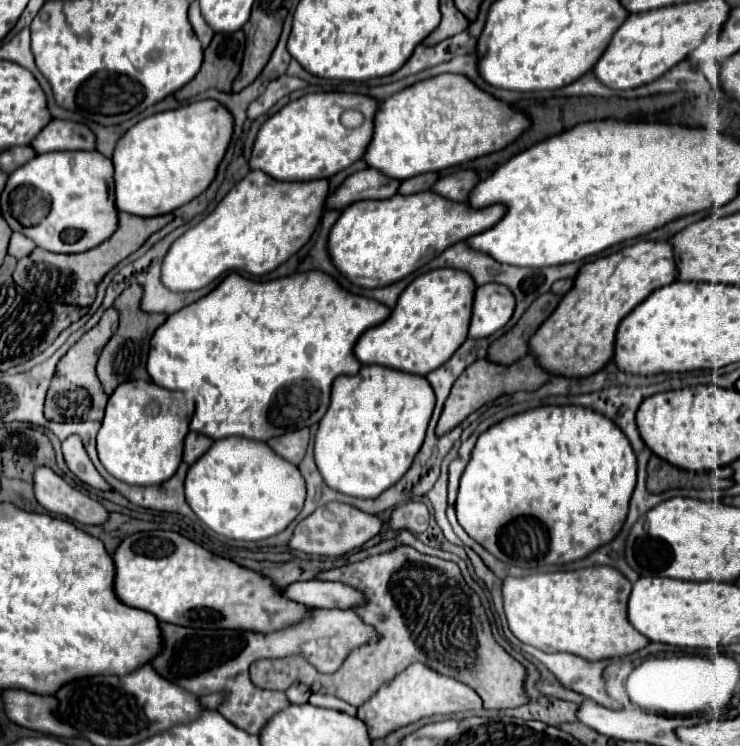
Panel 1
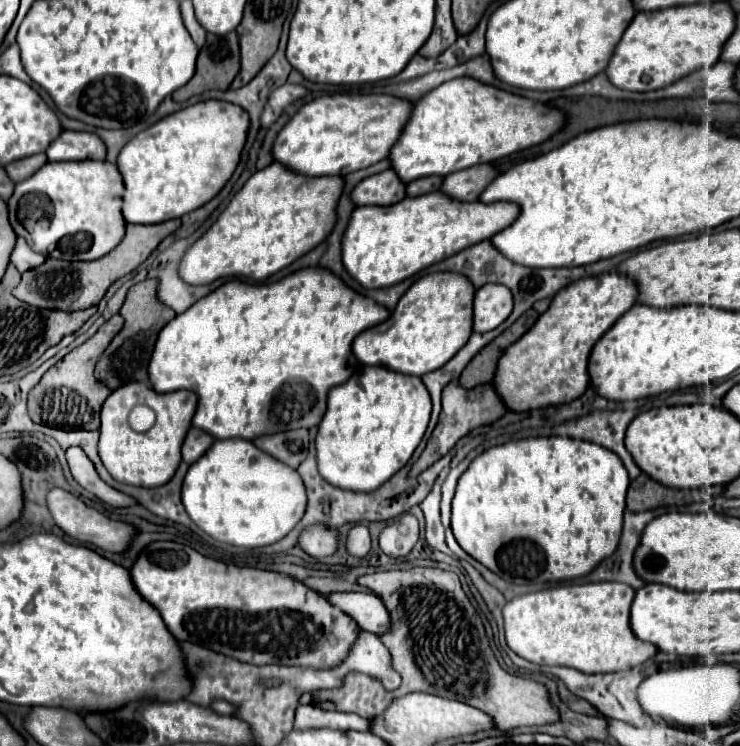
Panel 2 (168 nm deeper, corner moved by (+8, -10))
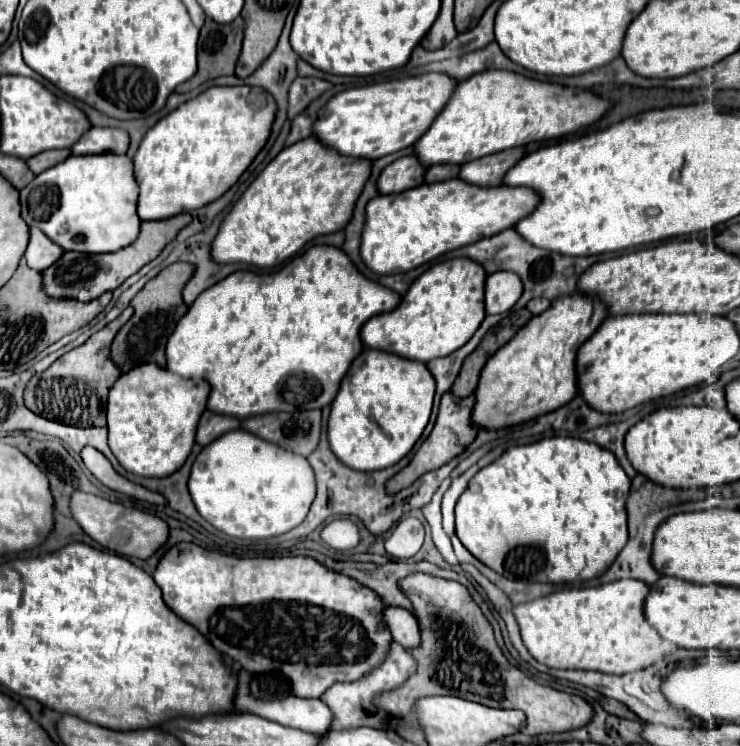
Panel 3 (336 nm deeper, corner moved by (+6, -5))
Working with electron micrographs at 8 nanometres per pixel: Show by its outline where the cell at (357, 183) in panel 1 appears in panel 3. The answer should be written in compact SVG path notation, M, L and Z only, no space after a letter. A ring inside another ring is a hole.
M404 156L386 166L378 178L380 194L394 194L424 184L426 166L416 156Z

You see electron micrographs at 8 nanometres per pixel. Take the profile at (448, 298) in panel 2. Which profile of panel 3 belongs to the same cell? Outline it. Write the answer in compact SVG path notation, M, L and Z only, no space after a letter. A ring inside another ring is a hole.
M470 258L438 262L414 280L396 310L372 316L362 326L362 340L370 348L394 352L418 362L430 362L434 358L448 356L472 338L486 316L484 282L484 268Z

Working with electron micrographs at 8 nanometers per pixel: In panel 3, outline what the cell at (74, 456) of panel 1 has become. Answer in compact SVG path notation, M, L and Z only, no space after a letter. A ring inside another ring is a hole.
M86 446L86 448L82 450L82 460L84 460L86 468L88 468L104 486L108 486L108 488L112 488L112 490L116 490L116 492L122 492L122 494L126 494L126 496L132 496L132 498L150 502L150 504L162 504L162 506L168 504L162 494L152 492L152 490L148 490L148 488L140 486L140 484L134 484L134 482L126 480L124 476L120 476L120 474L112 468L110 460L108 460L102 452L98 452L98 450Z

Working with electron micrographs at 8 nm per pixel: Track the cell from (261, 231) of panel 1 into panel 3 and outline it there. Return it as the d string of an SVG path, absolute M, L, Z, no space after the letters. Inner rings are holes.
M316 136L304 138L292 146L286 146L248 186L230 214L224 218L220 232L214 240L214 258L218 262L246 262L260 268L272 268L292 258L306 242L318 234L338 232L350 222L354 204L364 190L366 180L372 172L372 160L368 158L346 158L336 150L324 146Z

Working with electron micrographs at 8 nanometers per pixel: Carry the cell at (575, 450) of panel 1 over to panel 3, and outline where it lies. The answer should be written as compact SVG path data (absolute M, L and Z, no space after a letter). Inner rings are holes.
M544 438L534 444L512 446L498 460L494 460L492 464L482 468L470 480L470 486L466 488L466 492L462 494L462 498L458 500L458 506L456 506L456 536L468 548L468 552L472 552L482 564L486 564L488 568L494 568L498 574L502 574L510 580L532 582L532 574L534 574L534 582L542 582L542 584L546 584L546 582L550 582L550 584L584 582L584 580L602 576L608 570L608 566L614 562L614 558L620 554L622 546L626 546L626 542L628 542L628 528L626 528L628 490L630 490L630 478L618 466L616 458L610 456L610 452L602 450L600 446L590 446L590 442L582 442L582 440L574 440L574 438Z

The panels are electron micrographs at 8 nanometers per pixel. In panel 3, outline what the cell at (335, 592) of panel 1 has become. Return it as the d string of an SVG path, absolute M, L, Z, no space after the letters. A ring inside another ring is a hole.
M388 606L384 610L386 622L390 626L390 632L394 636L394 642L402 644L404 648L418 648L420 646L420 626L416 618L398 606Z

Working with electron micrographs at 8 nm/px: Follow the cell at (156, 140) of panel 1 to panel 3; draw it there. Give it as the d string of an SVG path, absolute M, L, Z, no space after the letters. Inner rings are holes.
M212 86L152 126L136 156L140 220L164 220L202 208L228 192L270 138L276 102L258 86Z

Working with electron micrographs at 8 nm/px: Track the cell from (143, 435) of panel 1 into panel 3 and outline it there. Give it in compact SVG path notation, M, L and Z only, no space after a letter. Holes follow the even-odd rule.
M148 362L122 374L108 396L108 444L118 462L138 476L170 476L192 452L196 426L206 410L210 384L204 378L180 378Z

